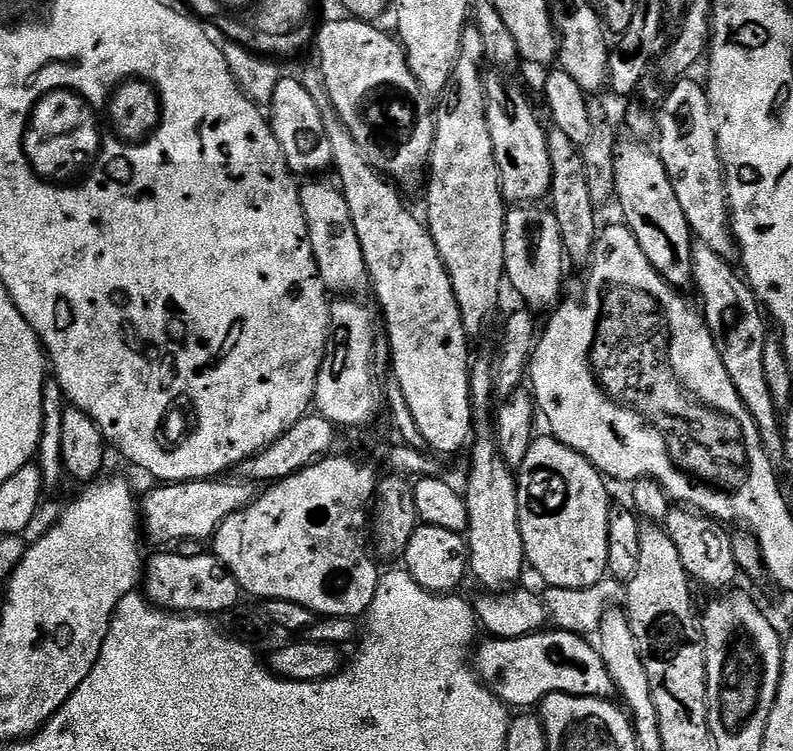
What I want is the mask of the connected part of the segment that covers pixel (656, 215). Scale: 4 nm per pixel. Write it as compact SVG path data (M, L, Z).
M627 138L621 139L615 148L615 199L620 210L625 227L628 227L635 236L635 240L642 247L647 261L658 271L659 276L677 290L693 287L692 246L694 243L691 228L686 222L678 198L675 197L674 186L670 185L669 175L661 162L659 153L650 150L647 143Z

